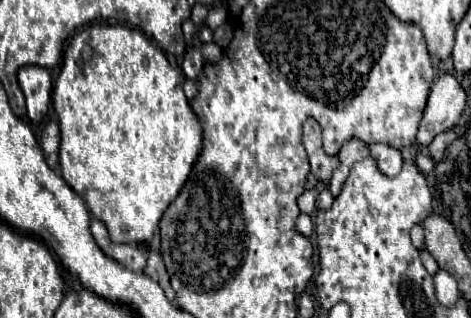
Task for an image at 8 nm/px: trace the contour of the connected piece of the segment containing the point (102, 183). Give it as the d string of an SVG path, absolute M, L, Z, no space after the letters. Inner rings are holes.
M93 24L93 26L87 26L81 32L77 32L71 38L71 42L65 50L63 68L61 68L61 74L59 74L55 88L53 88L53 108L59 116L59 128L61 128L61 146L59 146L61 176L87 202L91 214L107 226L111 242L145 242L145 240L151 240L163 212L167 210L167 206L175 200L175 196L183 188L183 184L185 184L185 180L187 180L187 176L189 176L189 172L191 172L191 168L197 160L197 154L201 152L203 130L201 130L197 114L191 110L191 106L187 106L187 98L183 94L183 78L179 78L179 84L177 84L177 76L179 76L179 72L169 66L161 48L151 44L145 38L145 34L137 28Z

